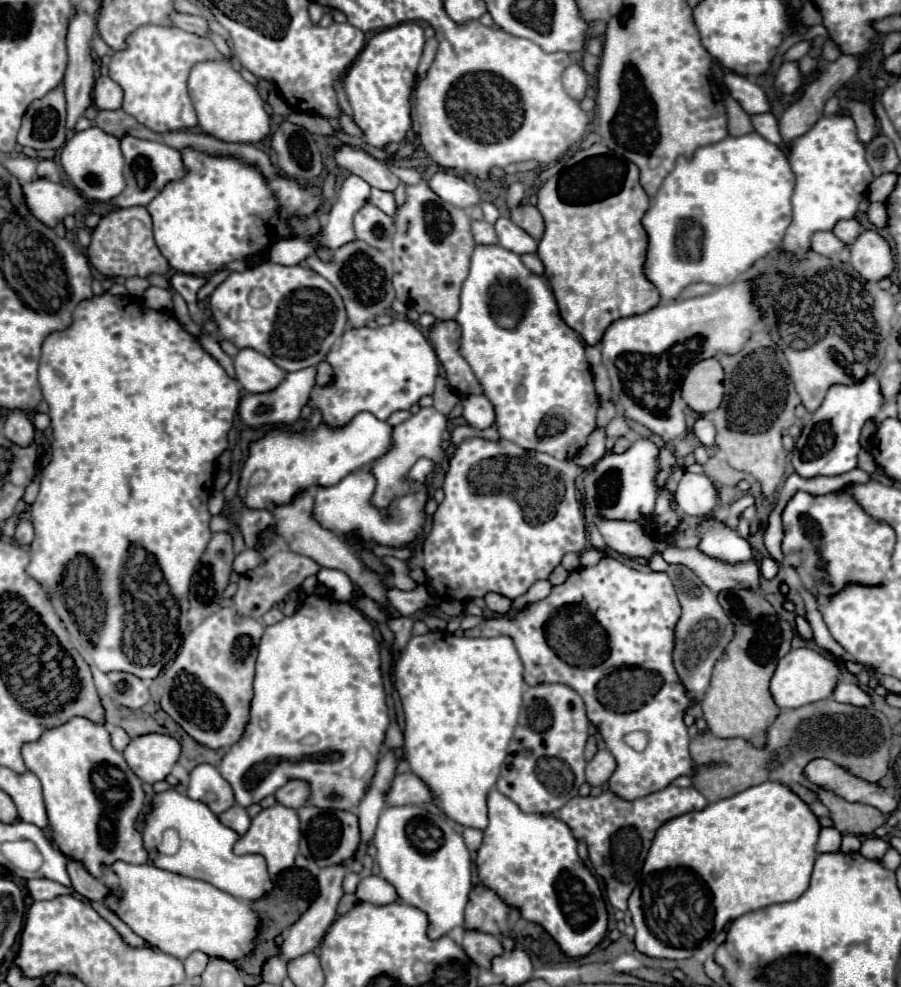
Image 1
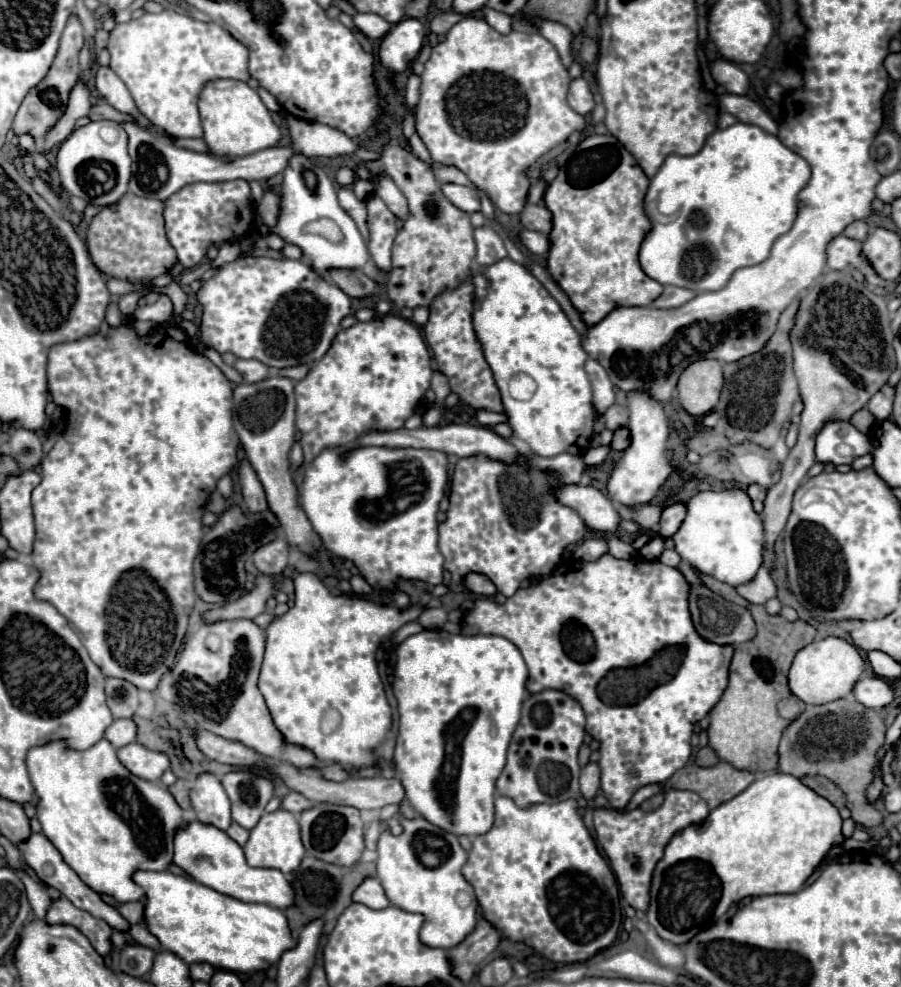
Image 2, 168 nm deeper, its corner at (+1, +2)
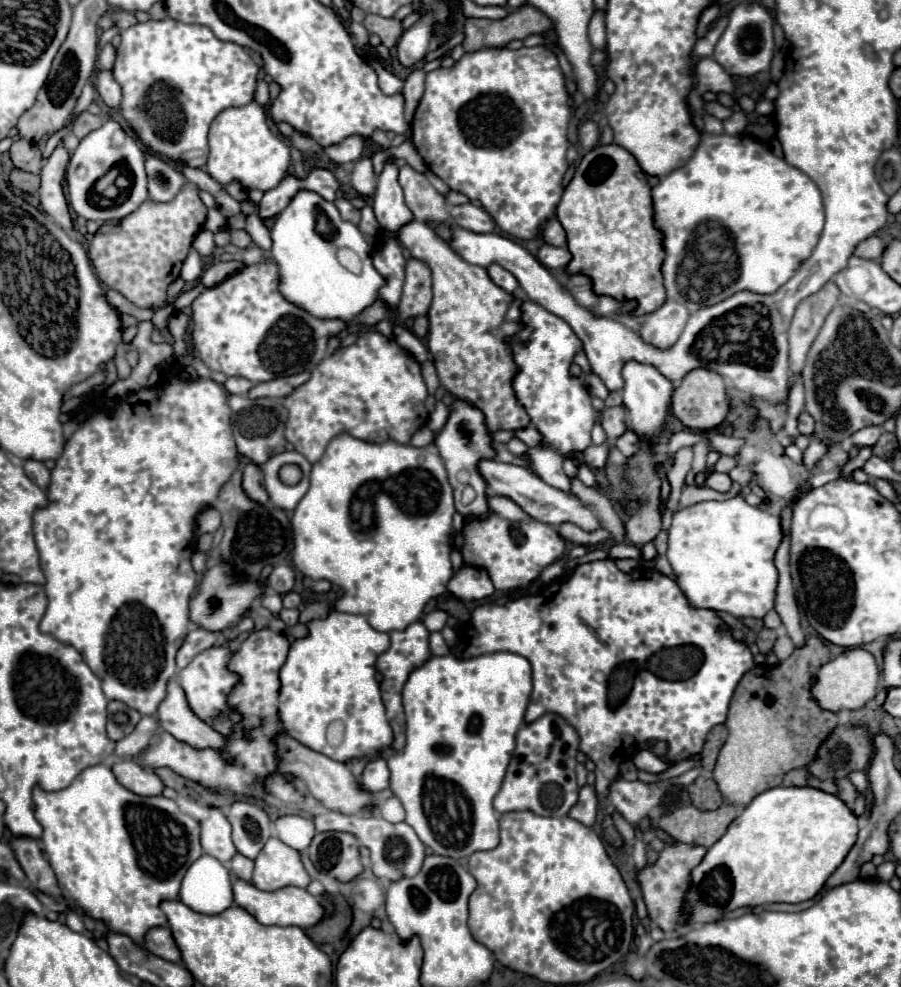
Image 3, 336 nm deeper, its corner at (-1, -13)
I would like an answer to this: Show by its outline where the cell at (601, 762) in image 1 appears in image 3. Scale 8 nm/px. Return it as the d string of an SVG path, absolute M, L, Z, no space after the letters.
M583 786L579 790L579 800L569 810L569 816L573 820L579 820L585 826L593 826L595 824L595 816L597 816L597 796L595 796L595 792L593 792L591 786Z

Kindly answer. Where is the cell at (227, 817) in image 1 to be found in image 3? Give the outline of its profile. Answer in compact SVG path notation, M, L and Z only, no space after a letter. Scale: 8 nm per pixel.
M237 854L237 856L231 860L229 868L231 868L231 872L233 872L235 878L245 880L245 882L251 884L251 876L253 876L253 860L249 860L249 858Z

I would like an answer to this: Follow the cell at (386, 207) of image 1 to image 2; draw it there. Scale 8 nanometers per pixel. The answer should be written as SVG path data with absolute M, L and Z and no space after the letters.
M371 195L365 203L367 203L367 211L369 211L367 225L371 231L369 253L373 255L373 261L377 263L379 269L389 271L391 269L391 243L397 235L395 215L377 195Z

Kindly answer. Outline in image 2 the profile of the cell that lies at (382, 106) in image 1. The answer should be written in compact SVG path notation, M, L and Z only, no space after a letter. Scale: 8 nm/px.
M403 19L381 39L379 63L391 73L405 73L419 55L425 39L425 27L417 19Z

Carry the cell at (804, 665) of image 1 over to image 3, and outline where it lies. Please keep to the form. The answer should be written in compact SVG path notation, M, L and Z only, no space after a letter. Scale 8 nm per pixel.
M851 648L815 672L815 682L811 692L817 704L825 710L831 710L831 712L841 712L843 708L855 710L865 706L871 698L875 698L877 682L879 682L879 670L873 654L863 648Z

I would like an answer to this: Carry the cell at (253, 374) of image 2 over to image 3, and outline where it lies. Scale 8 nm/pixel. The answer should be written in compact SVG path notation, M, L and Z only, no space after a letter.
M227 378L227 382L223 386L229 394L247 394L253 388L253 382L245 380L245 378Z

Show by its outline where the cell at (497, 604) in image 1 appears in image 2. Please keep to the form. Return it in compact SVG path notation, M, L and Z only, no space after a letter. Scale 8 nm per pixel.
M471 573L471 575L465 577L463 585L465 585L469 591L473 591L475 595L479 595L479 597L493 597L493 595L497 595L497 587L495 587L485 575Z

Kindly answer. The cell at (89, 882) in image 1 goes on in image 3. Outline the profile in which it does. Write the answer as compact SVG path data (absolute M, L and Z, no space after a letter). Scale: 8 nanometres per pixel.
M169 926L153 928L153 930L147 934L143 946L147 948L147 952L153 952L155 956L161 956L163 960L181 964L181 952L179 952L179 948L177 948L177 944L175 944L175 938L173 938Z

